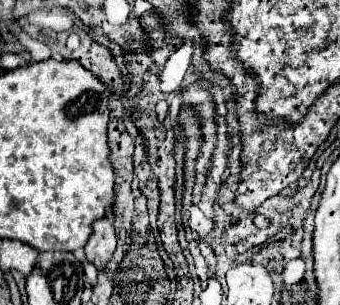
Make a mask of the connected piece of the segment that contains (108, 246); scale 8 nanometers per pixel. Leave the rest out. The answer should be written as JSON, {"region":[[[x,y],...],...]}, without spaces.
{"region":[[[111,217],[97,219],[93,223],[93,233],[85,245],[85,257],[97,269],[103,269],[109,263],[109,259],[115,251],[115,245],[117,245],[117,235],[115,235],[115,227],[113,227]]]}

